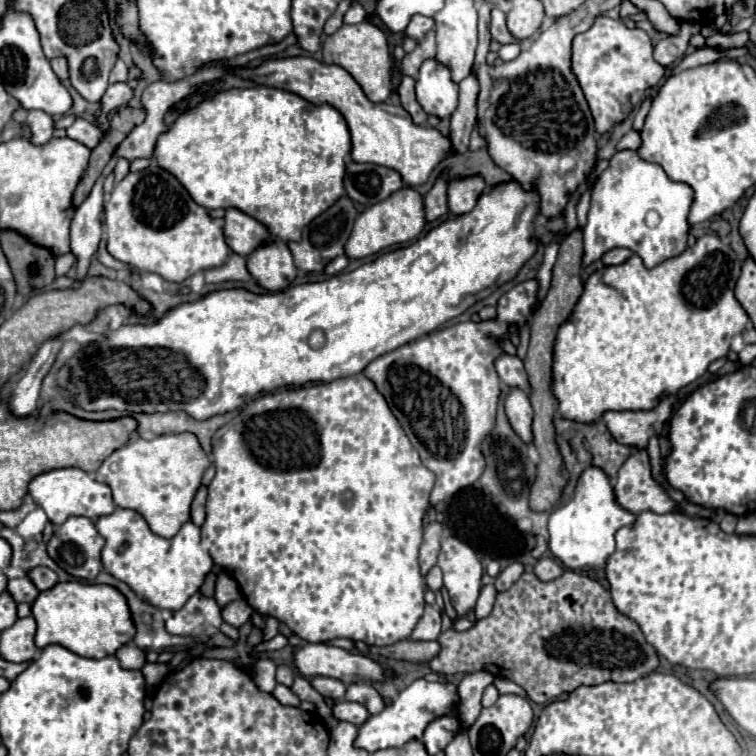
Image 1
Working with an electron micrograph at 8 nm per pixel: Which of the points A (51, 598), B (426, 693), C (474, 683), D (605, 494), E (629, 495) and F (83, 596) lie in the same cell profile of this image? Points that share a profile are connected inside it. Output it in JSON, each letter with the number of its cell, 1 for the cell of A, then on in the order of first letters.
{"A":1,"B":2,"C":3,"D":4,"E":5,"F":1}

